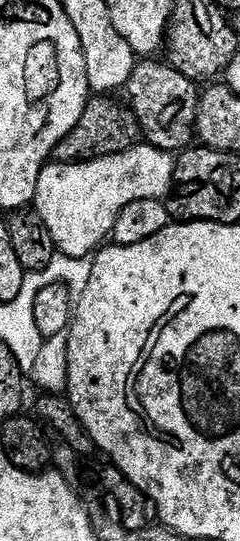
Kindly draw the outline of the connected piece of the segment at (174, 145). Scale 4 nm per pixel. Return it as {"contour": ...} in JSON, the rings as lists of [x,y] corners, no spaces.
{"contour":[[[154,59],[137,62],[124,93],[130,99],[128,105],[139,119],[147,144],[163,151],[178,153],[193,144],[196,135],[196,110],[200,107],[201,92],[195,80],[179,73],[171,64],[150,60]]]}

